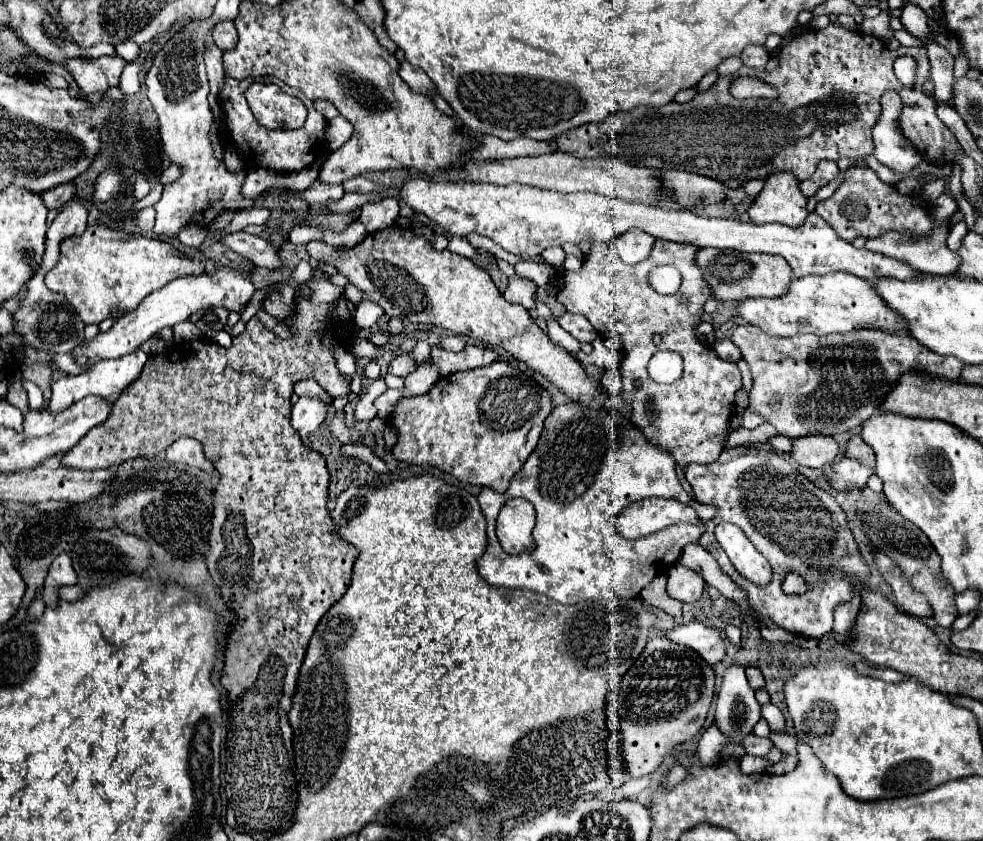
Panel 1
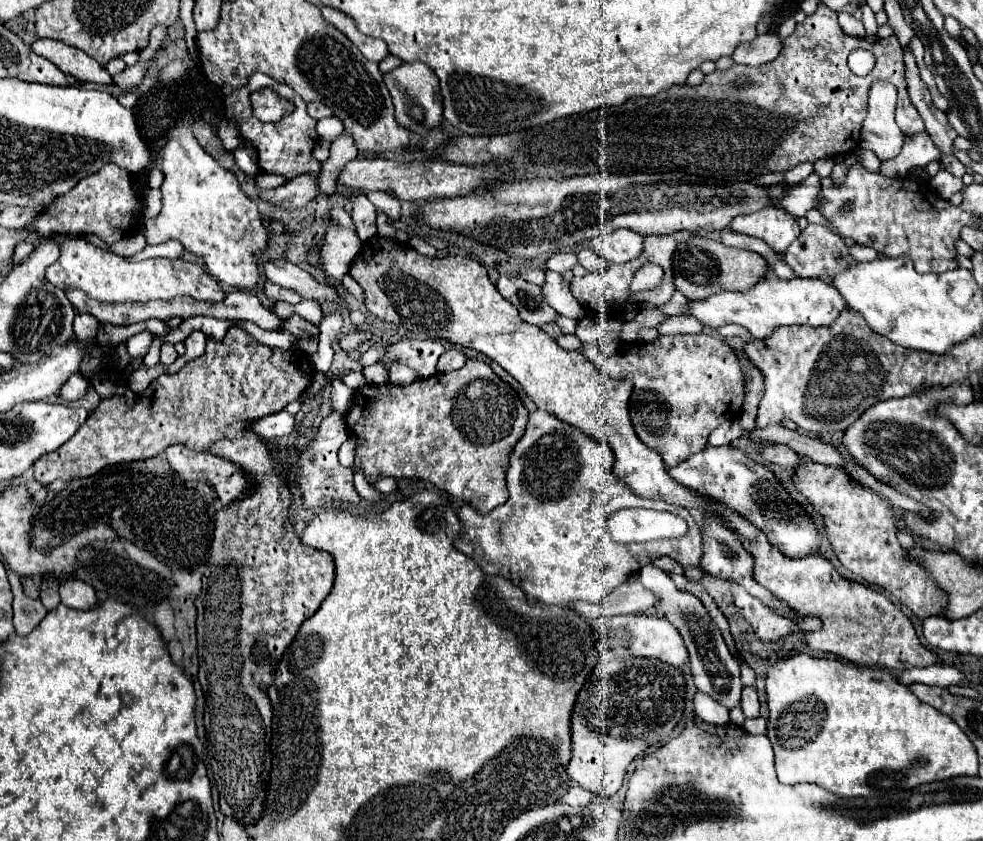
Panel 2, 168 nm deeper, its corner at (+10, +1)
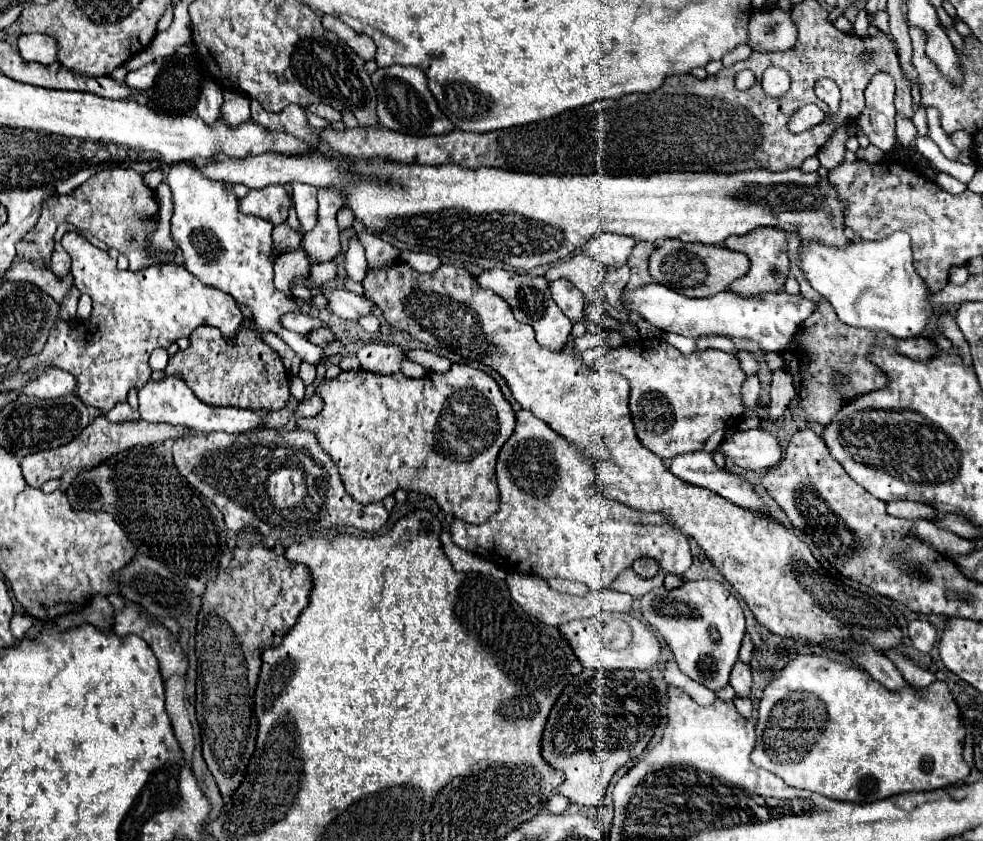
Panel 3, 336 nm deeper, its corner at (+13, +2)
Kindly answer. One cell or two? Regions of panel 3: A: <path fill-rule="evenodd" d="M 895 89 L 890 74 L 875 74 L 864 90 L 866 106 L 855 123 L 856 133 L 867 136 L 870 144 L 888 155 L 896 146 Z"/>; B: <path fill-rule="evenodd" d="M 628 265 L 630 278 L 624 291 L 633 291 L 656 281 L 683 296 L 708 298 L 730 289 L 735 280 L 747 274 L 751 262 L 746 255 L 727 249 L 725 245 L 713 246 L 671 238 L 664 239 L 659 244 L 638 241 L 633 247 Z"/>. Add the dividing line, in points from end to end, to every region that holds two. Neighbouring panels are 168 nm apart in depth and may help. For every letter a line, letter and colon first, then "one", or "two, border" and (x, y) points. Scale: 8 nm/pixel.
A: one
B: two, border (658, 244), (648, 258), (648, 272), (654, 280)

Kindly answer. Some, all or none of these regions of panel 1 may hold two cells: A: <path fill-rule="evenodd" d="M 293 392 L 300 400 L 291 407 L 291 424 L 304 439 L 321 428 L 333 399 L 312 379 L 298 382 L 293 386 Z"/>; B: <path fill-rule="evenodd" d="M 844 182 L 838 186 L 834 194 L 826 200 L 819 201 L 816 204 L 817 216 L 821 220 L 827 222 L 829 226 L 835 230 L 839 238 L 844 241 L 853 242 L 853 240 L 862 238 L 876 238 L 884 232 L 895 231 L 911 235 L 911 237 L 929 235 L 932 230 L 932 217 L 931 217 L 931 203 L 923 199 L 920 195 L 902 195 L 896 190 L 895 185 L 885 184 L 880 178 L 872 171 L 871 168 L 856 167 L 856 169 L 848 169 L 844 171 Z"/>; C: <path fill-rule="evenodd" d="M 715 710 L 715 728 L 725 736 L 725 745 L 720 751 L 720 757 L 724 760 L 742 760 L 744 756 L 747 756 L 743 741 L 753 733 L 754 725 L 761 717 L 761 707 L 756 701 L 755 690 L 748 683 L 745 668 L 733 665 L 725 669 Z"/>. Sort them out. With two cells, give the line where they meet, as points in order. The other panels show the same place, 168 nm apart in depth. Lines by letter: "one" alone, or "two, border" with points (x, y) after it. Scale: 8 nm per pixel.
A: two, border (300, 397), (319, 397), (328, 405)
B: one
C: one

